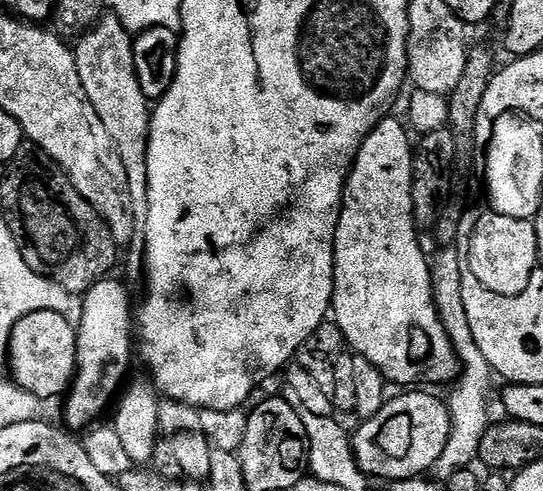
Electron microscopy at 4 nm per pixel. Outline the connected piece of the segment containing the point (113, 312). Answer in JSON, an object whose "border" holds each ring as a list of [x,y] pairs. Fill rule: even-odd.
{"border":[[[112,281],[96,282],[83,295],[84,307],[76,326],[76,370],[66,394],[68,407],[64,414],[69,424],[80,431],[91,427],[99,419],[96,417],[113,405],[118,391],[125,385],[124,373],[132,354],[132,306],[123,284]]]}

